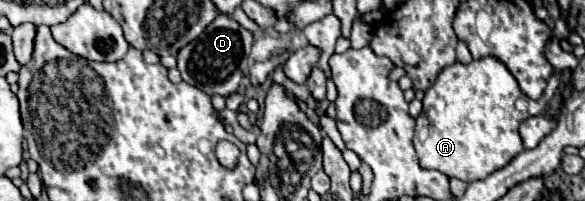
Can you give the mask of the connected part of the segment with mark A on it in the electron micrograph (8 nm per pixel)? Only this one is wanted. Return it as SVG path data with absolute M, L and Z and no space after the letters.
M493 57L477 59L469 65L453 63L445 67L437 83L425 91L423 113L417 117L413 145L419 165L467 183L485 179L523 151L519 137L521 121L543 113L559 84L560 73L555 69L541 99L535 101L521 93L509 69Z

